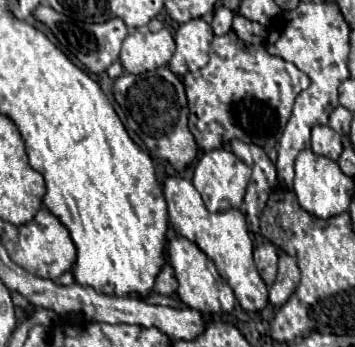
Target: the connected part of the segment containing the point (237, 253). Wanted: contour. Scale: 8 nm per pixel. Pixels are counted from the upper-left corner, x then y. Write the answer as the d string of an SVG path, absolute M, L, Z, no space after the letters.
M166 177L164 181L164 197L168 203L170 223L174 231L192 243L196 243L208 259L214 261L218 273L226 279L226 283L232 287L238 303L246 311L260 311L268 305L268 287L260 279L258 269L252 259L252 241L248 237L248 225L240 209L228 209L220 213L210 213L204 207L204 201L200 193L194 189L194 185L182 177Z

